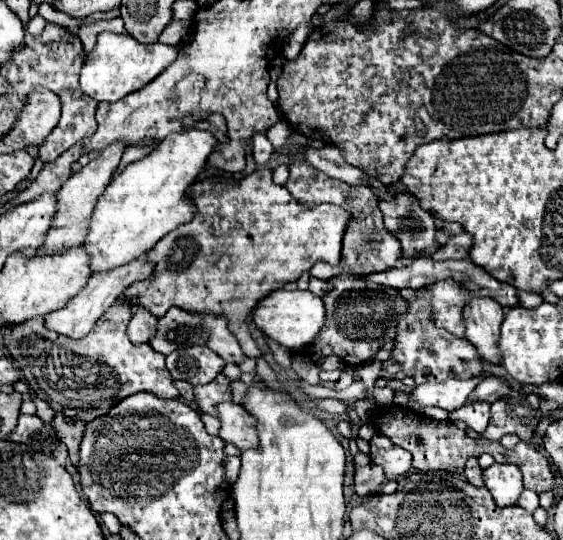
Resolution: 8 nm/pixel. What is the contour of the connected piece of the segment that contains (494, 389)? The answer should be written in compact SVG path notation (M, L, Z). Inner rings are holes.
M486 376L486 378L474 388L474 392L470 394L468 402L480 400L480 402L490 402L490 404L492 404L492 402L508 396L510 392L512 392L512 388L510 388L510 384L508 384L504 378Z

